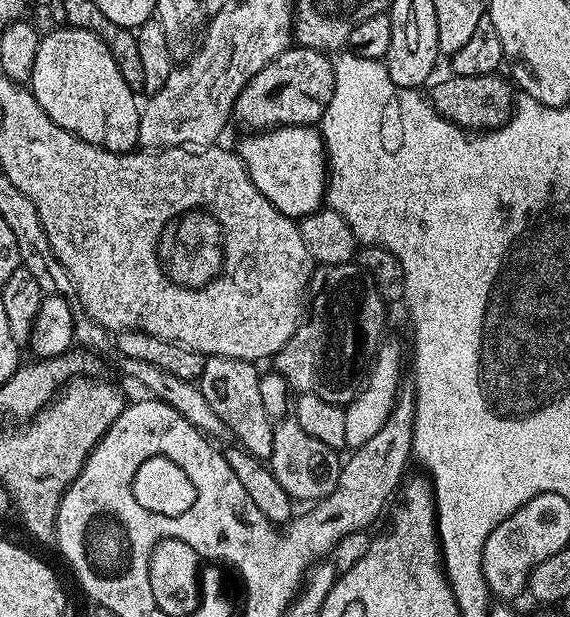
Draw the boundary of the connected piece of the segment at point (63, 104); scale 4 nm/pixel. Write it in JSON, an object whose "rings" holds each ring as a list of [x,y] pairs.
{"rings":[[[69,28],[51,29],[51,34],[43,33],[36,48],[36,64],[32,64],[32,76],[28,88],[34,94],[34,99],[52,116],[60,128],[72,132],[80,140],[93,146],[104,148],[108,152],[129,154],[138,146],[140,136],[140,102],[137,102],[136,92],[124,84],[124,76],[120,76],[120,68],[116,68],[116,60],[112,60],[112,52],[104,48],[102,41],[87,30],[72,30]]]}

